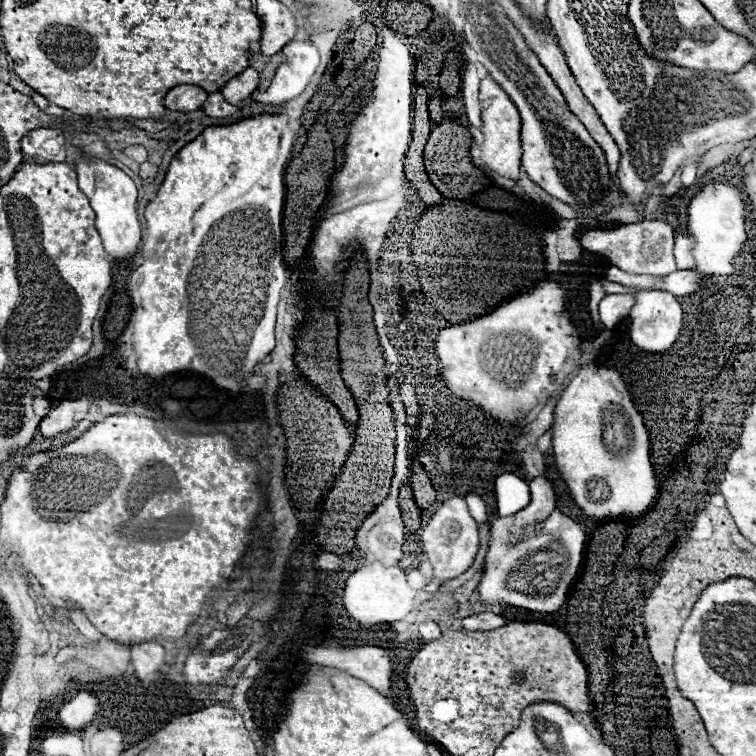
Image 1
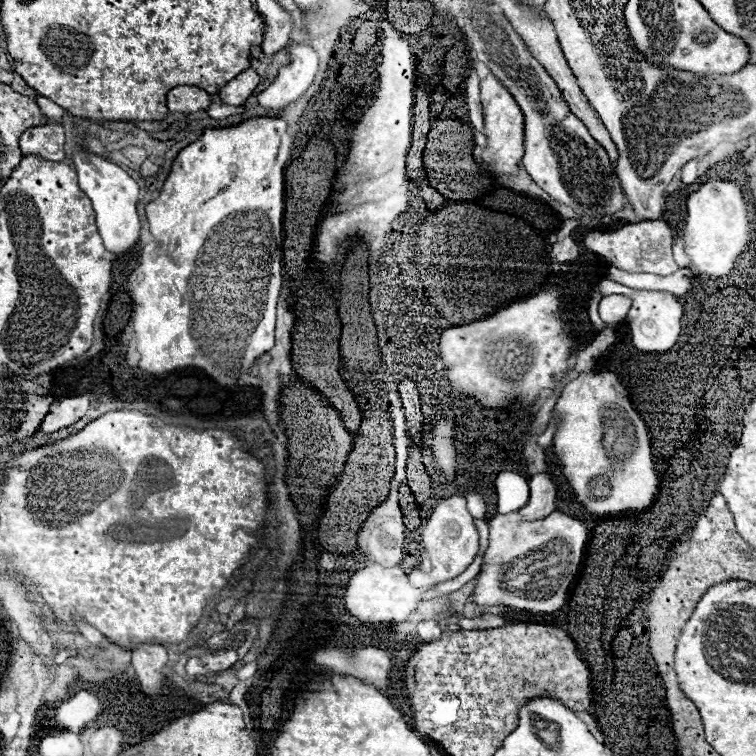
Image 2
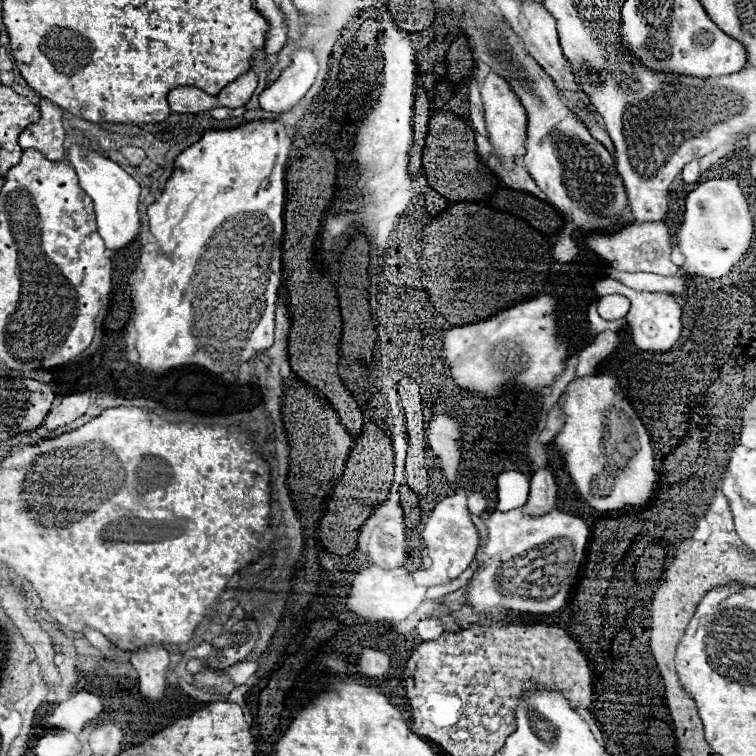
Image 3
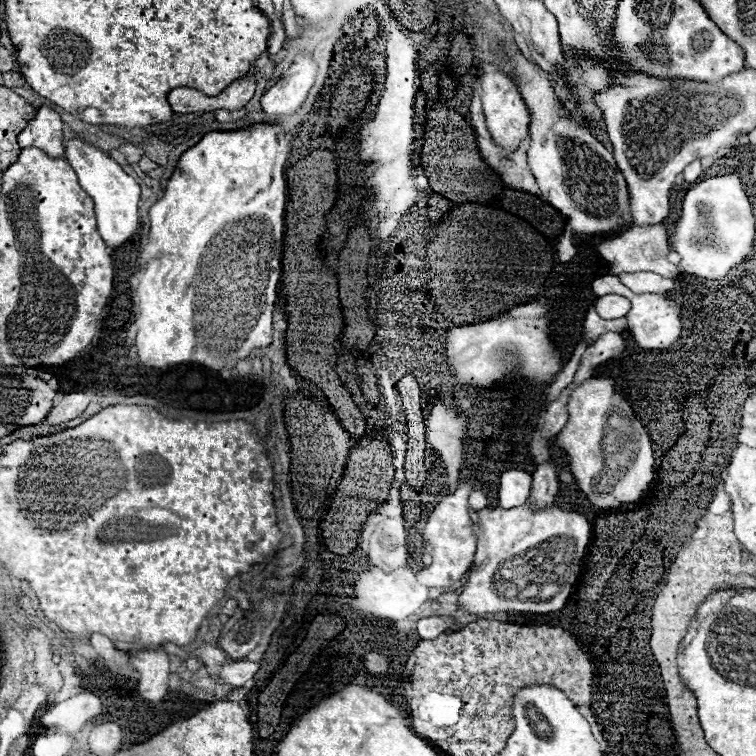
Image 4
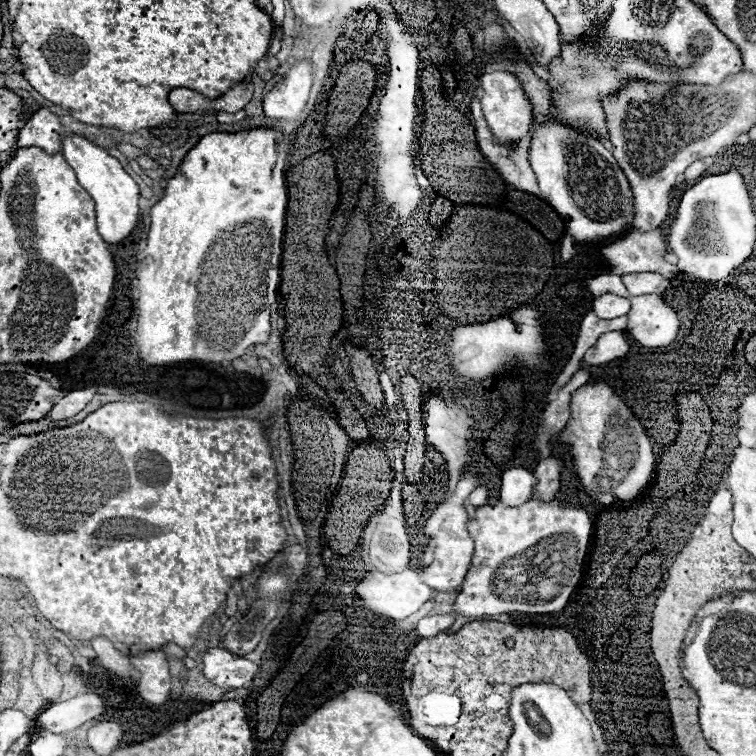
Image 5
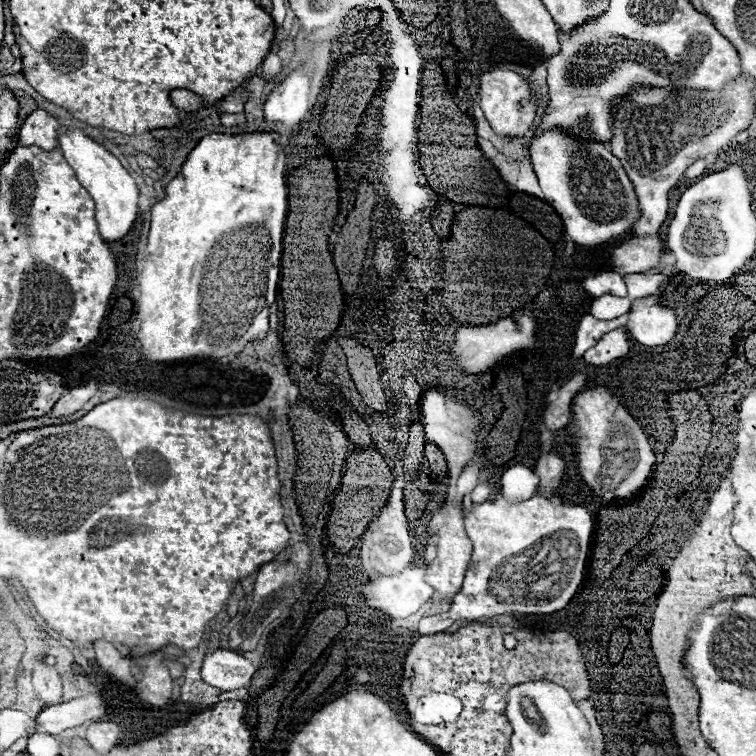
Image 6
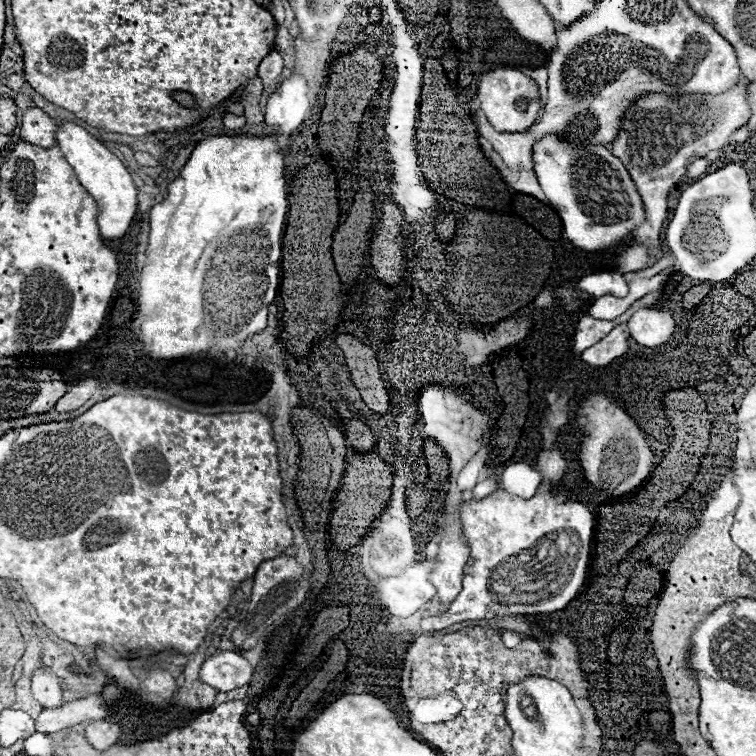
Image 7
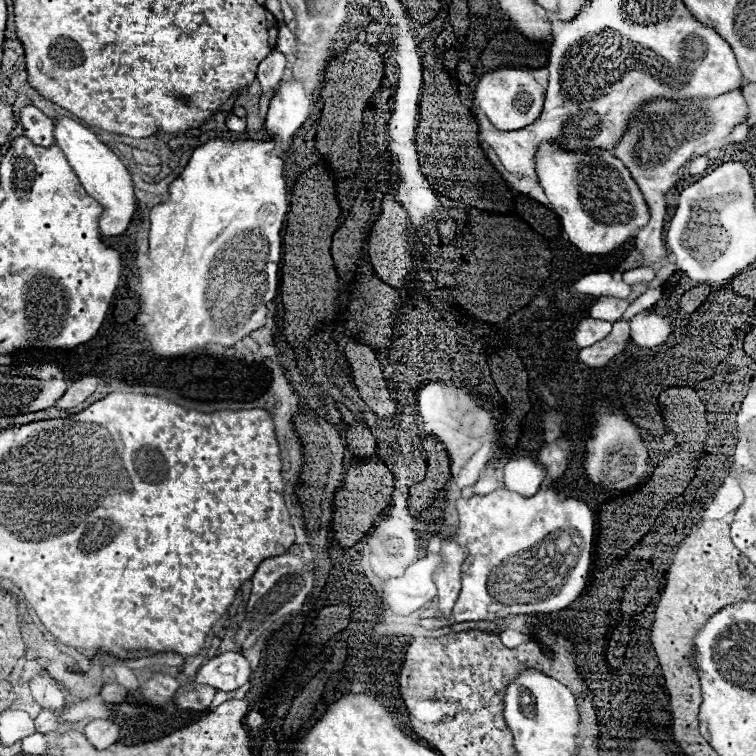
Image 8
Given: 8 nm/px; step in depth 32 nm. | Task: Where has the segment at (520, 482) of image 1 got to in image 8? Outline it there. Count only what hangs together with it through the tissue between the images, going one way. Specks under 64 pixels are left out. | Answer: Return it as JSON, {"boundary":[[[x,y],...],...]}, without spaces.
{"boundary":[[[514,456],[504,468],[504,488],[522,496],[532,496],[544,482],[544,468],[530,456]]]}

